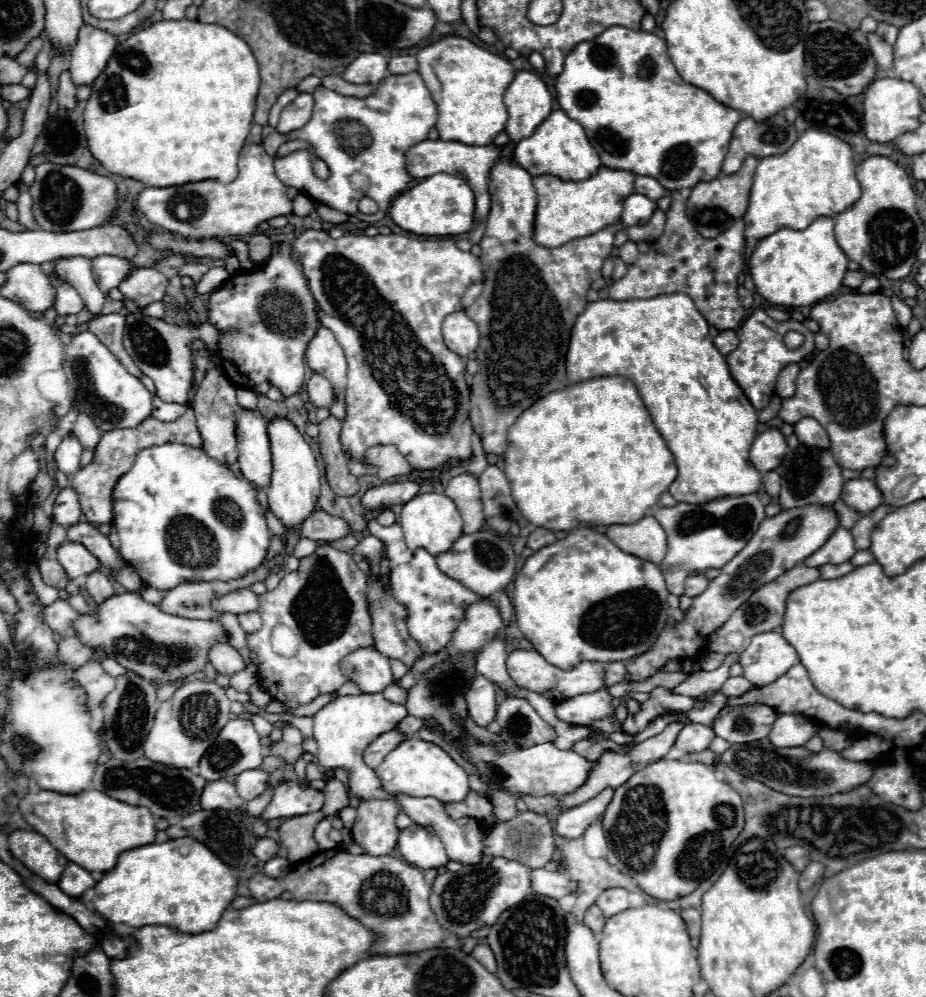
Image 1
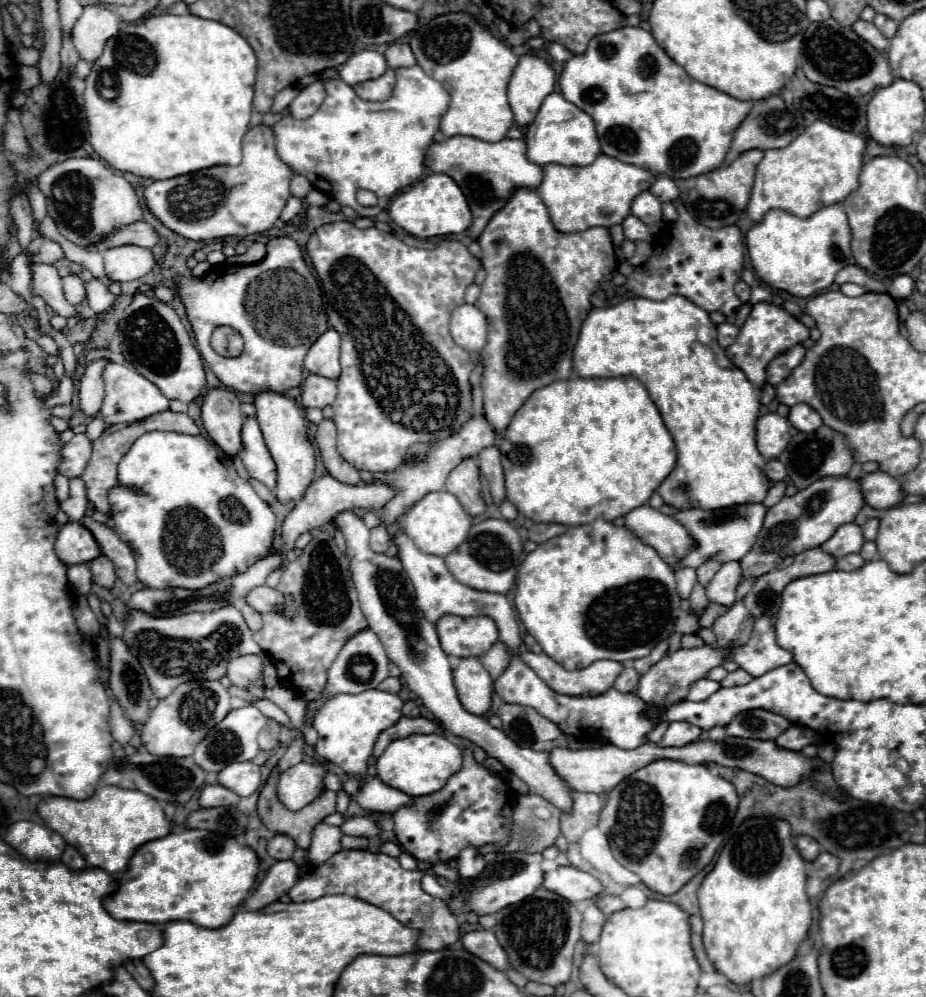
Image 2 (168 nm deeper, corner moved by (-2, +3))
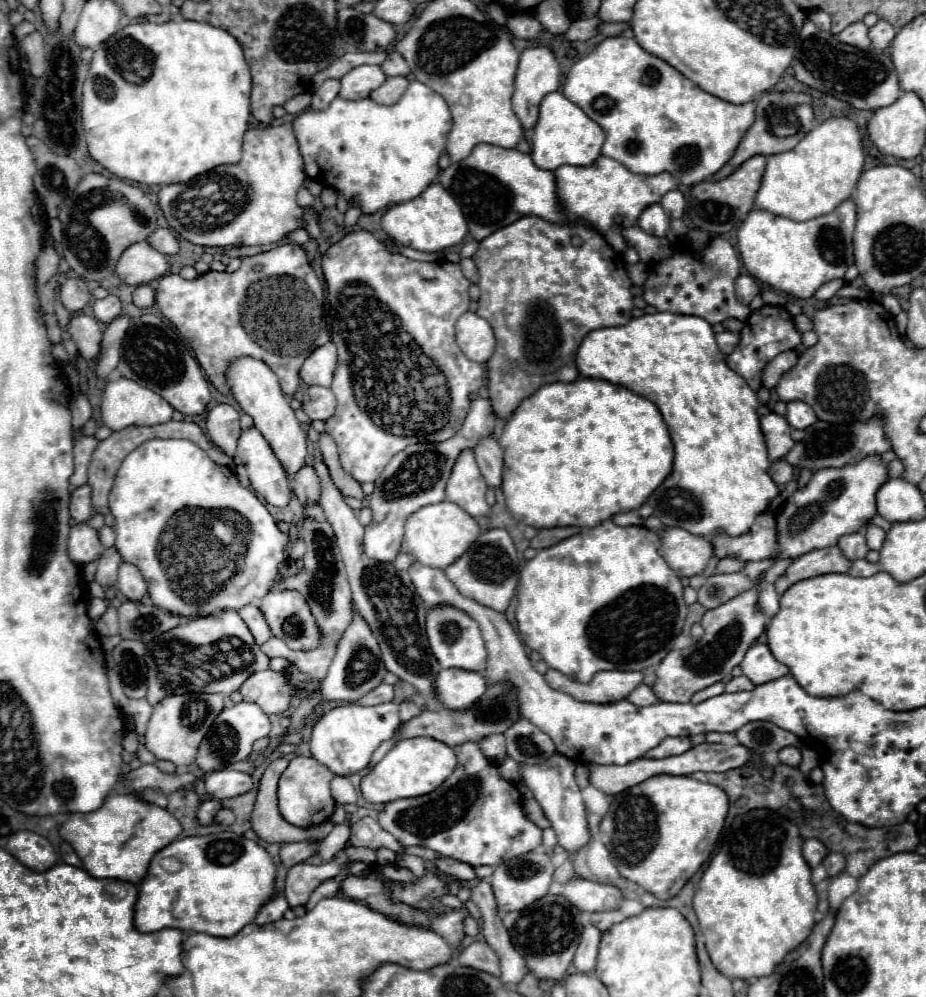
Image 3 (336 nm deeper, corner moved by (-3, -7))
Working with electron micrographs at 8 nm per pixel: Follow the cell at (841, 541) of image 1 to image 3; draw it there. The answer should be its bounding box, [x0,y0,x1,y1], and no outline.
[837,533,869,561]

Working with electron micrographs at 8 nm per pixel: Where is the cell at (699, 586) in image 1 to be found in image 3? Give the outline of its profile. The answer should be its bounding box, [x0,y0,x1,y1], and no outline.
[715,557,745,573]

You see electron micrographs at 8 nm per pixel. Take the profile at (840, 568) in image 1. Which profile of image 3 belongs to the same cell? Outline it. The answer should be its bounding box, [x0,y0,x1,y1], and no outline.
[849,559,879,577]

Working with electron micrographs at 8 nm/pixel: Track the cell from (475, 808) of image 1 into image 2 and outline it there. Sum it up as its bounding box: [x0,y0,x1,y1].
[392,747,514,861]

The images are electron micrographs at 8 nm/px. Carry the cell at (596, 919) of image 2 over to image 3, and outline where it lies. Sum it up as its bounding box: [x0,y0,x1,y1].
[573,923,601,971]

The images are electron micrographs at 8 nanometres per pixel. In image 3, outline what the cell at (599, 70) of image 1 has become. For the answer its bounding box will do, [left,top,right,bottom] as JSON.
[563,37,755,185]

